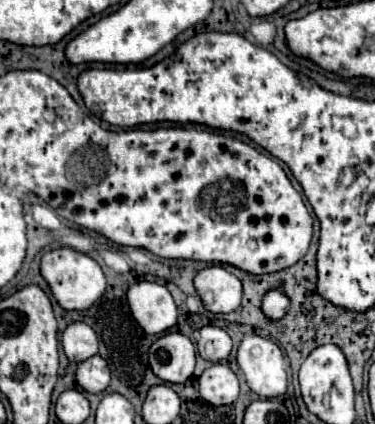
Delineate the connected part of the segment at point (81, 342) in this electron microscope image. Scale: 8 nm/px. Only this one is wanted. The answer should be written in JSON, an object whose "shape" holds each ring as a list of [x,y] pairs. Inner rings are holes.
{"shape":[[[71,323],[61,335],[61,345],[69,361],[81,363],[97,353],[97,335],[85,323]]]}

